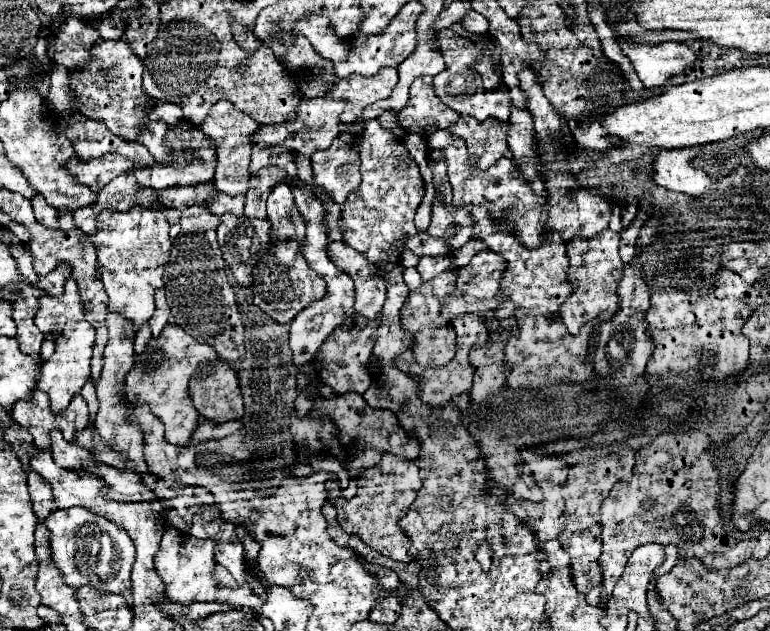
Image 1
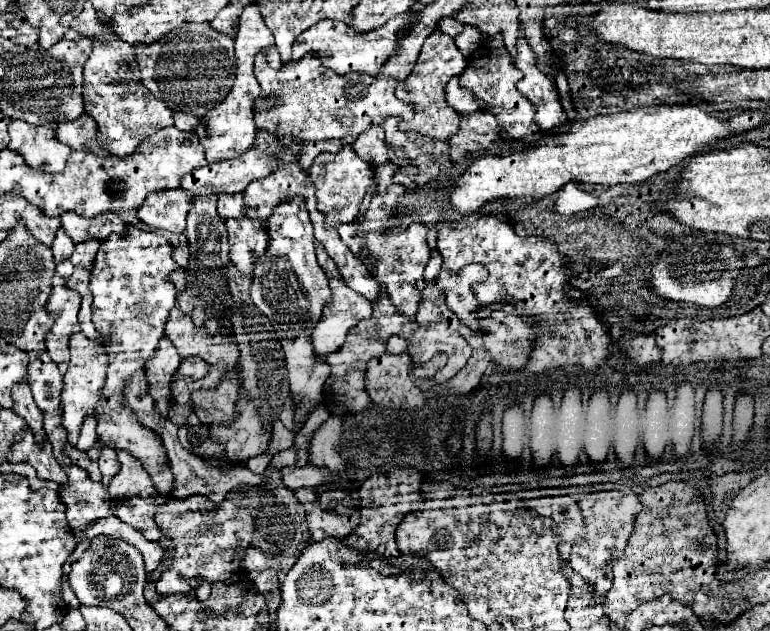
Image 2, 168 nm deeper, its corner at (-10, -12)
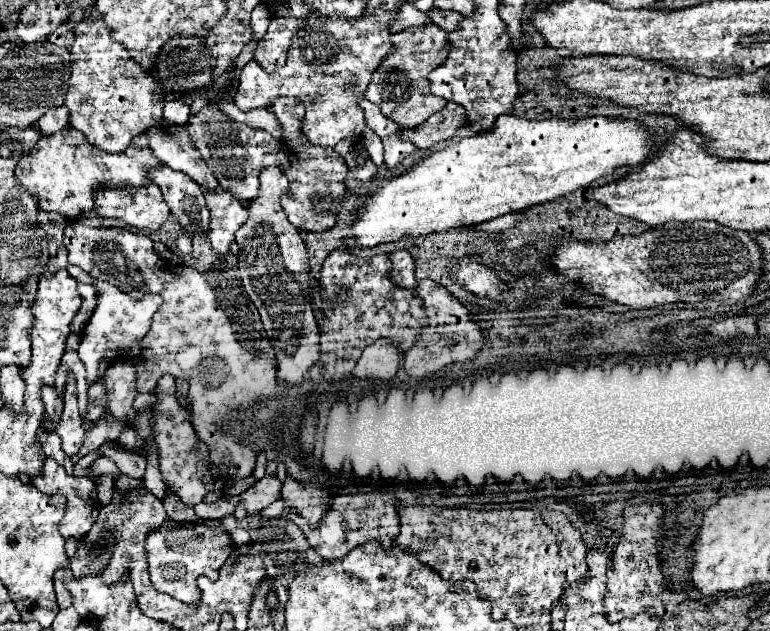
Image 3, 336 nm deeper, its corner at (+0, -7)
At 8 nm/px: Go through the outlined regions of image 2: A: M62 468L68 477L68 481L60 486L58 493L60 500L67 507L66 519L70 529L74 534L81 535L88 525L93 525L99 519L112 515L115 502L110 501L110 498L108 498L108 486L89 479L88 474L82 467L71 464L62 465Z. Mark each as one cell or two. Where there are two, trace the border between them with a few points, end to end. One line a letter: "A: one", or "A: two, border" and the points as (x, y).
A: one

